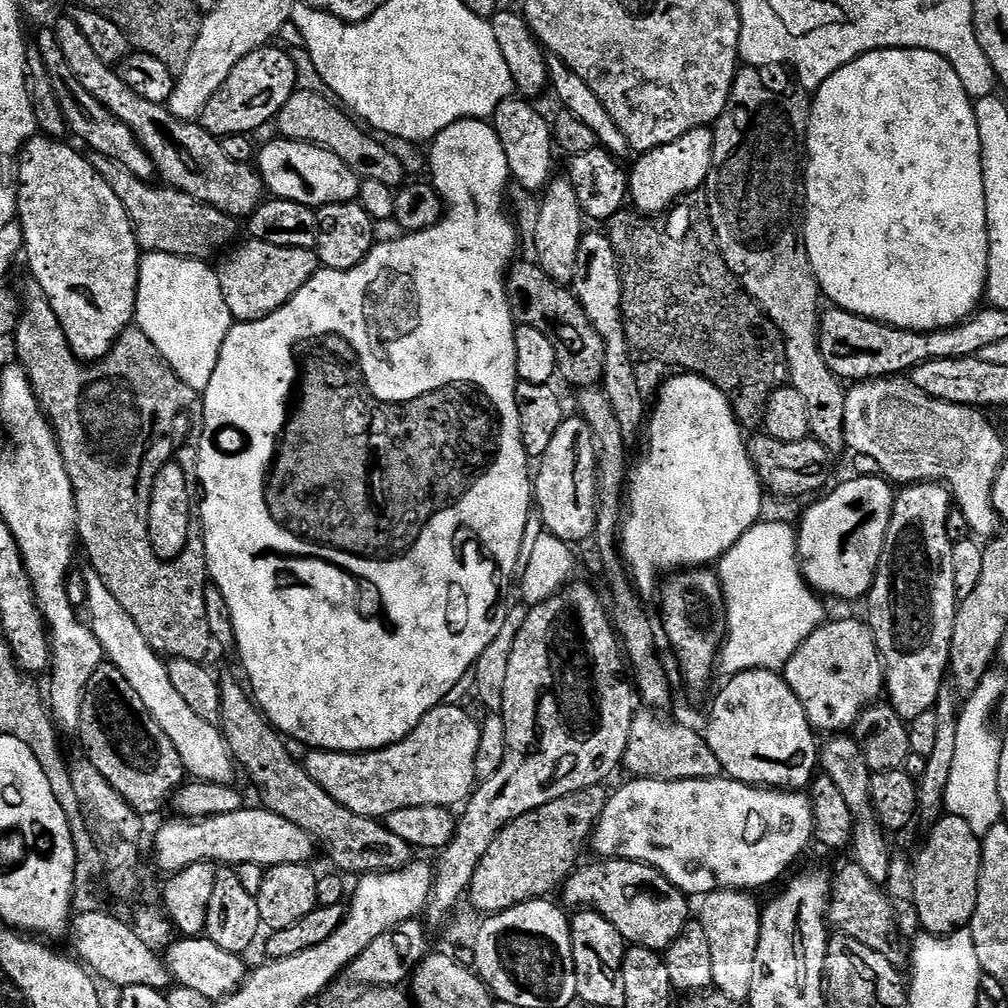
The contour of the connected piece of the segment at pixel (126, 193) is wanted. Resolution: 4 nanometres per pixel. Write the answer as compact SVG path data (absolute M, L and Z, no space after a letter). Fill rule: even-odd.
M92 152L90 159L94 170L106 178L110 190L118 194L118 202L126 206L126 214L132 223L136 241L144 252L158 254L174 254L188 259L209 259L218 250L229 247L239 224L237 219L228 216L216 207L210 207L198 199L191 198L185 192L176 188L161 186L142 178L134 178L122 162L114 162L114 158L106 158L102 154ZM157 184L157 185L156 185ZM160 187L160 188L159 188ZM232 240L232 241L231 241Z

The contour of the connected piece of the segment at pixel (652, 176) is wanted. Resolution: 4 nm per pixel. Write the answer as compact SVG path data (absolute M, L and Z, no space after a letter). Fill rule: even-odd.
M695 128L682 138L674 138L674 142L666 142L666 146L658 146L654 150L643 153L640 160L630 168L628 178L628 194L630 204L636 212L645 217L656 218L667 213L677 202L683 201L687 192L695 188L705 187L712 155L714 154L714 138L712 128Z

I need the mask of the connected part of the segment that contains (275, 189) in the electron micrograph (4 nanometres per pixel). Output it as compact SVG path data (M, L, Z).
M275 138L258 152L258 171L265 189L277 200L289 200L318 209L323 204L350 204L360 195L359 176L330 150L307 144L304 140Z

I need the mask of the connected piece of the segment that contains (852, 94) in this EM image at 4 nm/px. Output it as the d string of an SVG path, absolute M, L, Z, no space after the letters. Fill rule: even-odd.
M883 48L862 54L854 62L842 66L842 70L830 74L830 78L826 78L826 82L822 82L820 89L811 97L808 113L808 139L804 165L804 241L810 258L810 266L820 284L821 293L827 299L829 296L832 299L829 301L835 307L847 312L853 312L883 324L892 324L895 328L905 328L915 332L933 332L939 328L953 328L955 324L961 324L981 307L988 286L988 227L986 226L986 190L982 190L982 150L978 138L978 118L975 103L972 97L966 94L966 86L962 86L962 78L958 78L954 66L950 66L950 62L946 58L942 58L937 52L921 48Z

